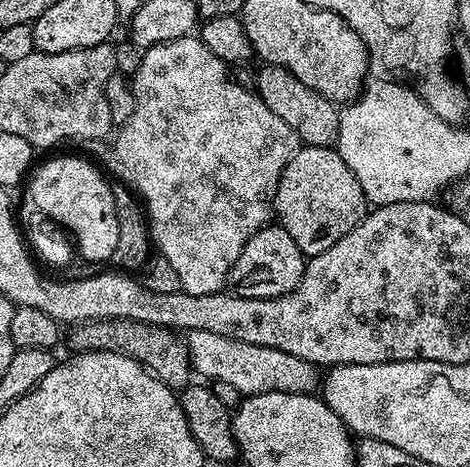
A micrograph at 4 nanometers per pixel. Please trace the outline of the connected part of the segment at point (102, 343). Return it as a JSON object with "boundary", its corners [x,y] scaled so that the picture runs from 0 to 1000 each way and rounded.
{"boundary":[[[236,681],[221,690],[174,690],[149,707],[155,707],[143,715],[149,752],[249,749],[279,762],[289,775],[300,775],[340,818],[368,835],[383,839],[404,824],[402,743],[387,726],[383,732],[377,726],[383,722],[366,707],[347,698],[311,698],[304,690],[268,690],[262,681]]]}

